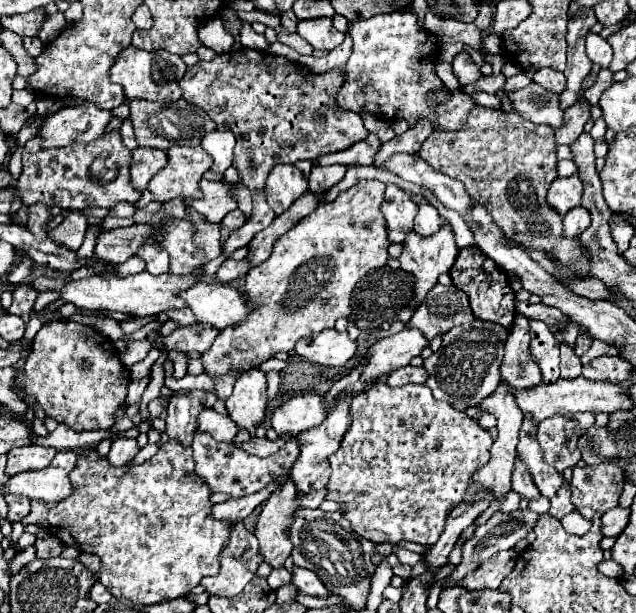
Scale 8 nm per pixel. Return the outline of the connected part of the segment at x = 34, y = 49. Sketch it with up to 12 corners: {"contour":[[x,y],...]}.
{"contour":[[22,37],[27,53],[36,58],[44,49],[38,37]]}

